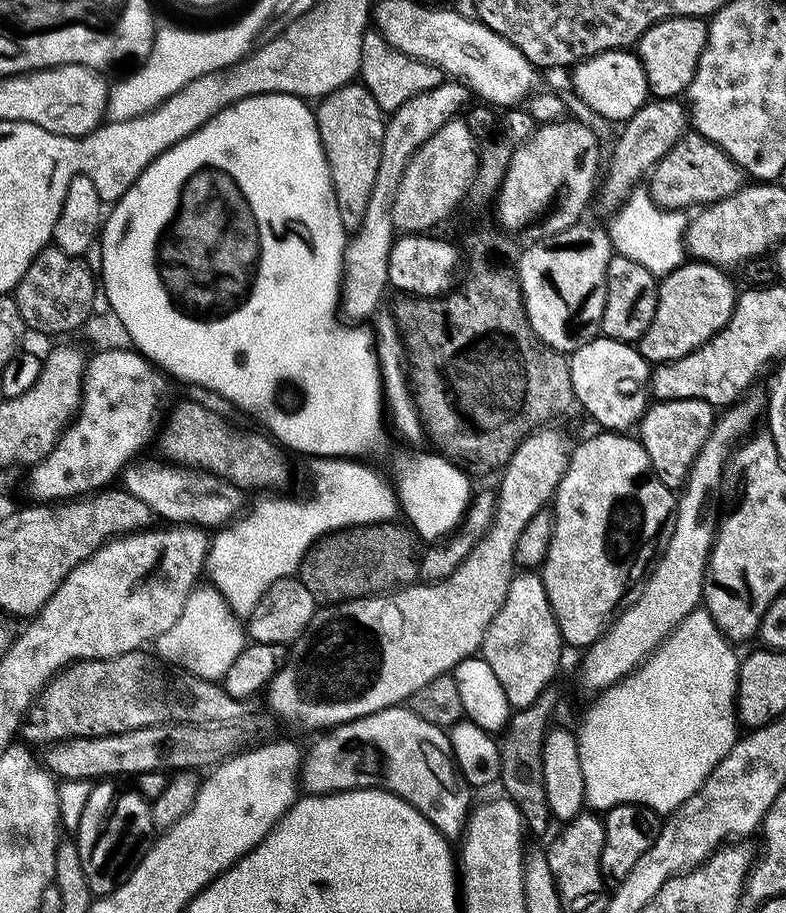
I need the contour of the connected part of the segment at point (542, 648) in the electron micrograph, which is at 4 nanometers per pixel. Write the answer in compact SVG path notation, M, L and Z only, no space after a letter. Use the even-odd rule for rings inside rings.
M528 570L513 575L506 602L502 602L502 610L494 614L482 649L482 657L502 682L513 709L530 706L538 694L555 681L552 679L560 668L560 648L560 631L546 598L543 579Z

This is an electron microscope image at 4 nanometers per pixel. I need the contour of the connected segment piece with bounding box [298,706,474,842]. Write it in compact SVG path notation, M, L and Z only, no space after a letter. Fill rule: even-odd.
M397 706L366 714L345 724L337 724L335 728L327 729L317 736L320 737L313 742L312 749L309 752L307 749L302 756L298 780L305 793L327 796L330 792L353 792L355 788L381 788L418 809L449 841L456 842L463 837L474 799L473 793L462 786L456 763L452 761L445 729L426 722L426 718L418 718L418 714L411 712L407 706Z

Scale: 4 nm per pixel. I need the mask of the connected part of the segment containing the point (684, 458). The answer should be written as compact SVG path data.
M698 398L656 400L649 403L640 417L638 439L650 458L650 466L654 466L654 474L662 478L662 486L673 490L683 489L688 482L694 458L698 450L702 450L717 419L717 409L713 408L710 402Z

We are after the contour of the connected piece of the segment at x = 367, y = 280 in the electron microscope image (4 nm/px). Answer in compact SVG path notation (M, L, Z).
M445 78L434 90L414 94L410 102L402 102L385 119L382 134L382 158L378 158L378 174L374 177L374 190L366 202L366 214L360 225L351 233L344 249L344 275L340 290L339 311L348 322L364 322L367 316L377 315L384 291L389 291L387 263L390 262L392 242L398 235L396 229L396 199L400 184L405 183L406 166L412 155L425 144L446 122L457 119L469 107L470 89L467 84Z

